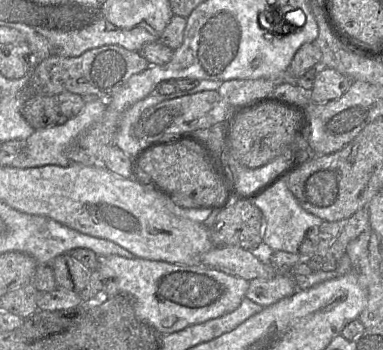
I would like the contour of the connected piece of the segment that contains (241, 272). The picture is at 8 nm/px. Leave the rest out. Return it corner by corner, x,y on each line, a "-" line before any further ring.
261,244
261,249
249,251
236,246
212,248
201,257
201,265
251,281
256,278
271,279
278,275
277,268
270,263
269,251

